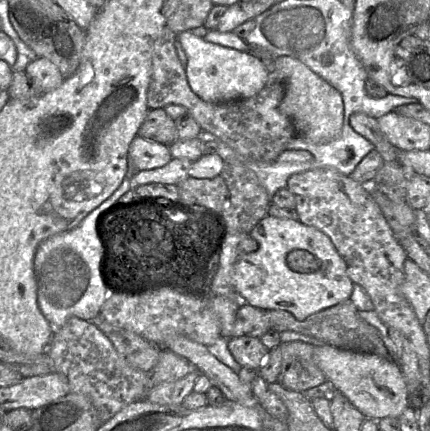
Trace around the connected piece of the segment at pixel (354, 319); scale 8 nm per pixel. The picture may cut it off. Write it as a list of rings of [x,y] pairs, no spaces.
[[[351,299],[313,313],[303,320],[297,319],[290,312],[284,310],[264,311],[267,315],[270,330],[279,333],[293,331],[313,337],[333,347],[390,358],[390,353],[385,347],[380,332],[360,317],[360,311],[357,310]]]

